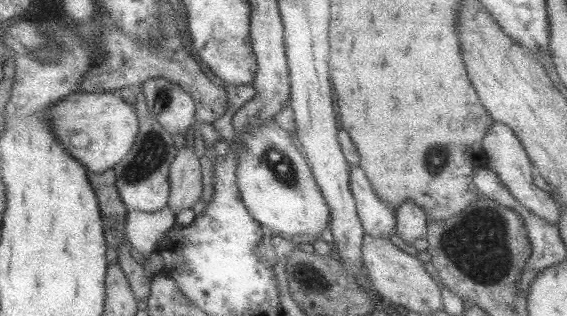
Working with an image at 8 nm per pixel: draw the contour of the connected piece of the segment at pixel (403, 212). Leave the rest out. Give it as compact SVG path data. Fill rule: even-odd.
M405 200L395 210L395 235L404 240L408 245L425 236L427 232L427 220L424 211Z

